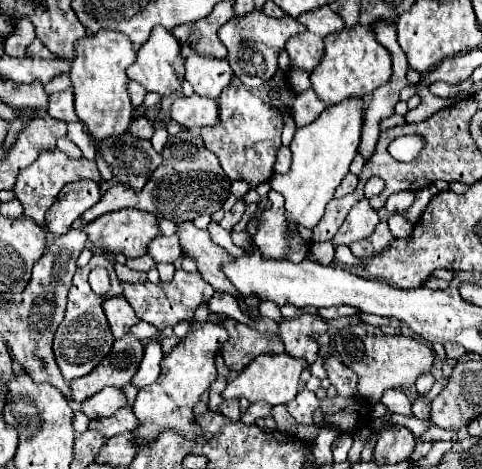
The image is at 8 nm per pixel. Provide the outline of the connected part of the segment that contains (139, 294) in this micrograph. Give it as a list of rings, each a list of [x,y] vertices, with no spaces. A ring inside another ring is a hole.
[[[183,269],[176,270],[174,279],[164,283],[160,281],[158,285],[144,281],[144,283],[122,283],[124,287],[124,297],[128,299],[128,303],[136,309],[136,315],[140,317],[140,321],[146,321],[150,325],[154,325],[156,329],[166,329],[166,327],[174,327],[180,321],[190,321],[194,323],[194,311],[200,303],[206,303],[212,295],[214,289],[208,287],[208,283],[200,277],[200,273],[184,273]]]

